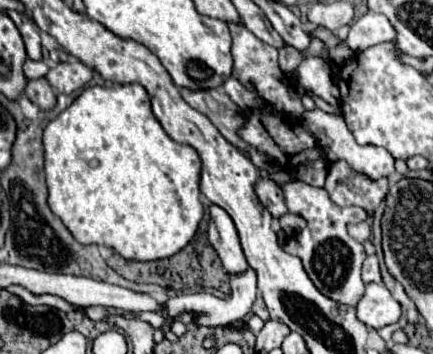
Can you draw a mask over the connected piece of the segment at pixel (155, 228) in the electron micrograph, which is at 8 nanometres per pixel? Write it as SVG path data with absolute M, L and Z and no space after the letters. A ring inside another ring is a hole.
M119 84L119 86L89 86L85 88L75 102L65 108L55 120L51 120L43 132L43 146L45 146L45 174L47 174L47 186L49 186L49 208L63 220L63 224L69 228L69 232L75 236L81 244L107 244L115 252L119 252L127 260L161 260L177 254L183 250L191 238L197 232L197 226L203 218L203 204L199 198L199 176L201 176L201 158L195 148L187 144L179 144L171 140L157 118L151 112L151 102L141 84Z

